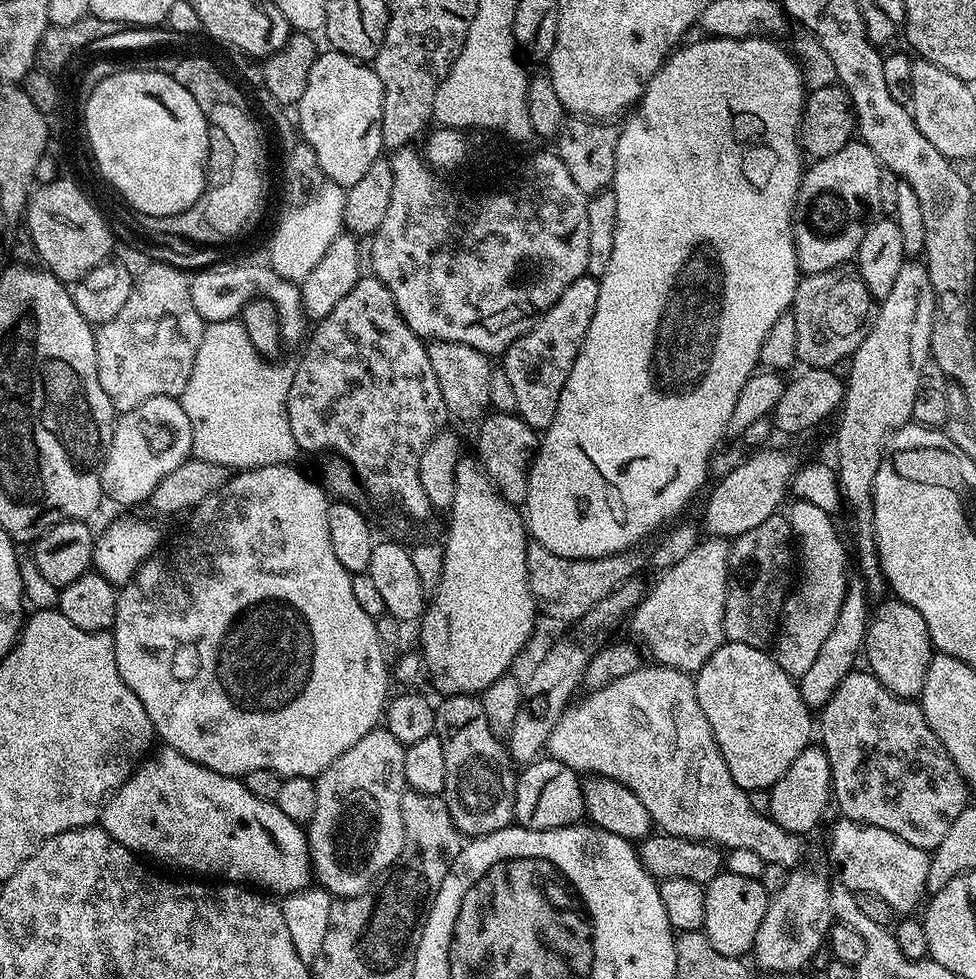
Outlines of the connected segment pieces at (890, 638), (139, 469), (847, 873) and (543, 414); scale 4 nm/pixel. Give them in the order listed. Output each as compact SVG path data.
M895 598L880 603L884 602L871 613L862 656L865 661L868 659L867 671L875 675L890 694L915 701L926 686L926 670L934 655L930 630L926 630L926 622L914 606Z
M175 396L146 398L142 406L119 413L104 456L102 486L104 495L116 504L140 504L166 478L192 456L192 427L183 403Z
M845 818L838 820L828 836L828 860L836 871L835 879L857 894L878 894L878 898L890 902L893 913L915 913L912 911L928 887L926 874L930 874L931 855L903 841L889 830L857 824Z
M587 274L570 282L570 286L562 290L562 298L558 298L558 302L554 302L554 306L550 306L550 310L546 310L528 332L503 353L502 367L514 389L515 415L521 416L534 429L543 430L554 422L562 386L566 386L566 378L570 378L570 370L574 366L574 358L578 358L586 330L590 330L590 322L598 306L599 289L599 279Z

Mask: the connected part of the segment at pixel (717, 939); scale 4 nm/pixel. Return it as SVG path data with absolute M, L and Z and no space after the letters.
M722 870L704 885L706 894L706 922L703 926L704 936L718 950L718 954L744 958L751 953L754 938L758 938L758 926L762 926L762 918L766 918L766 910L770 893L756 878L746 878L745 875L734 874Z

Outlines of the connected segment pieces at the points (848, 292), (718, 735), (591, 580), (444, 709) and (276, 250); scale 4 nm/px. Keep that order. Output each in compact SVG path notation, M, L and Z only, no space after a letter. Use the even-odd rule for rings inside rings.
M852 266L801 275L790 310L798 330L796 358L808 368L832 368L839 360L847 361L866 338L874 319L870 290Z
M725 642L714 654L710 654L707 662L695 673L698 706L702 706L702 714L706 714L706 722L710 722L710 730L716 739L718 750L726 762L726 770L730 770L730 778L738 782L742 789L767 788L790 770L790 762L802 754L813 743L814 716L802 702L800 685L793 677L778 666L771 655L767 656L764 648L755 648L745 644Z
M535 542L529 543L526 550L526 570L532 596L536 600L537 609L543 615L545 612L552 620L578 622L618 586L639 577L640 571L644 567L647 569L649 564L650 552L644 546L627 548L625 552L589 560L567 560Z
M479 695L444 696L436 704L436 731L446 757L443 798L454 826L465 837L488 836L514 820L517 769L505 741L490 730ZM513 768L513 769L512 769Z
M331 182L325 183L323 188L319 188L316 192L311 193L308 199L305 199L298 208L293 212L288 212L280 220L280 225L273 230L272 245L268 248L267 263L271 264L282 280L295 280L301 282L318 265L322 256L329 249L330 244L334 242L337 235L344 228L343 208L346 206L345 189L339 184Z

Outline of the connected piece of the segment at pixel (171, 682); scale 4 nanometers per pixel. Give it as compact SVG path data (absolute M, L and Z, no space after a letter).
M275 464L265 468L237 471L227 484L217 490L215 496L206 498L206 502L202 502L198 507L192 509L190 513L192 521L188 524L188 533L185 534L184 541L169 556L156 554L145 560L144 565L130 577L127 584L119 589L116 598L116 623L112 625L110 631L114 642L114 656L118 662L118 674L122 674L122 680L126 682L126 686L130 686L130 690L134 690L134 694L138 694L142 706L146 706L146 714L150 714L153 733L159 739L161 736L164 739L163 743L167 747L173 748L178 754L182 754L202 766L213 768L215 772L223 776L242 778L250 770L274 770L281 778L289 776L311 776L315 778L329 768L342 754L346 754L346 750L350 750L350 746L354 746L354 742L366 738L366 734L370 734L373 728L381 723L385 707L390 699L390 691L388 692L390 664L385 657L382 646L379 644L375 619L370 614L366 614L366 610L362 610L362 606L358 606L358 601L354 599L353 573L347 572L342 566L342 562L338 562L337 556L334 555L334 545L330 543L330 526L328 525L330 500L325 489L317 481L316 484L310 477L303 476L292 464Z

